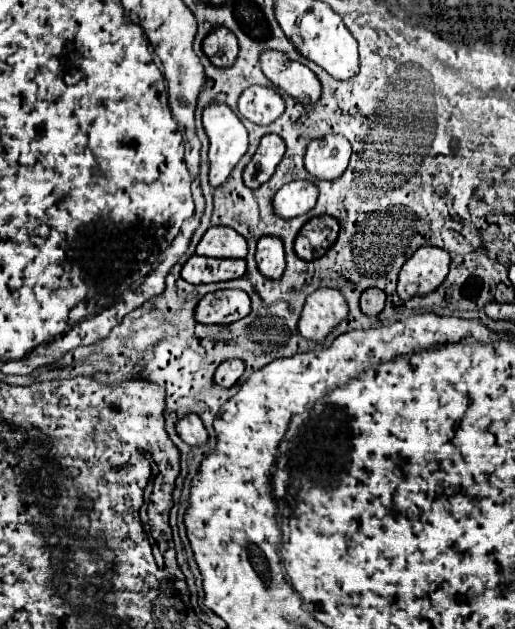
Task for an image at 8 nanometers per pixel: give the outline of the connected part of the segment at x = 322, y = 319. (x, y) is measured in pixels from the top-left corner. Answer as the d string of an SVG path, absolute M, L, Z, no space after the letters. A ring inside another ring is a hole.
M317 288L305 300L299 318L299 332L303 338L323 342L325 336L347 318L347 312L347 302L337 288Z

